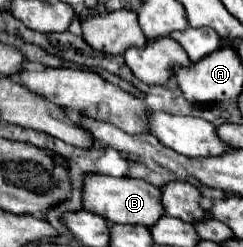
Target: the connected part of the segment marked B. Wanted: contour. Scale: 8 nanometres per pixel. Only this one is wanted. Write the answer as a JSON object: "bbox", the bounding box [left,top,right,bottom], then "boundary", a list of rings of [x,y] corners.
{"bbox":[83,174,165,226],"boundary":[[[87,174],[83,202],[85,202],[85,210],[105,216],[111,224],[153,226],[159,218],[165,216],[165,208],[161,204],[161,190],[137,178],[113,178],[113,176]]]}

